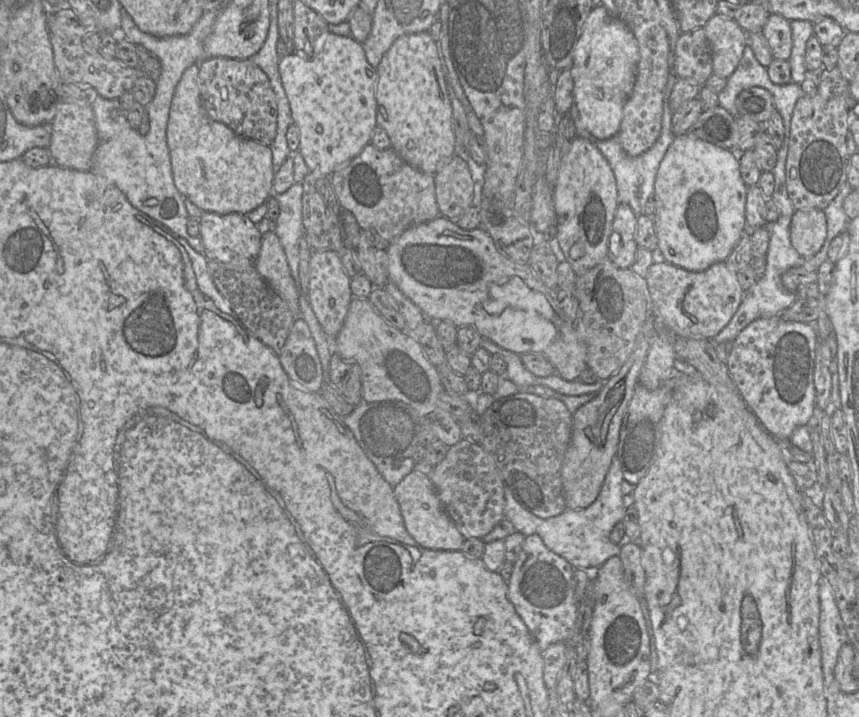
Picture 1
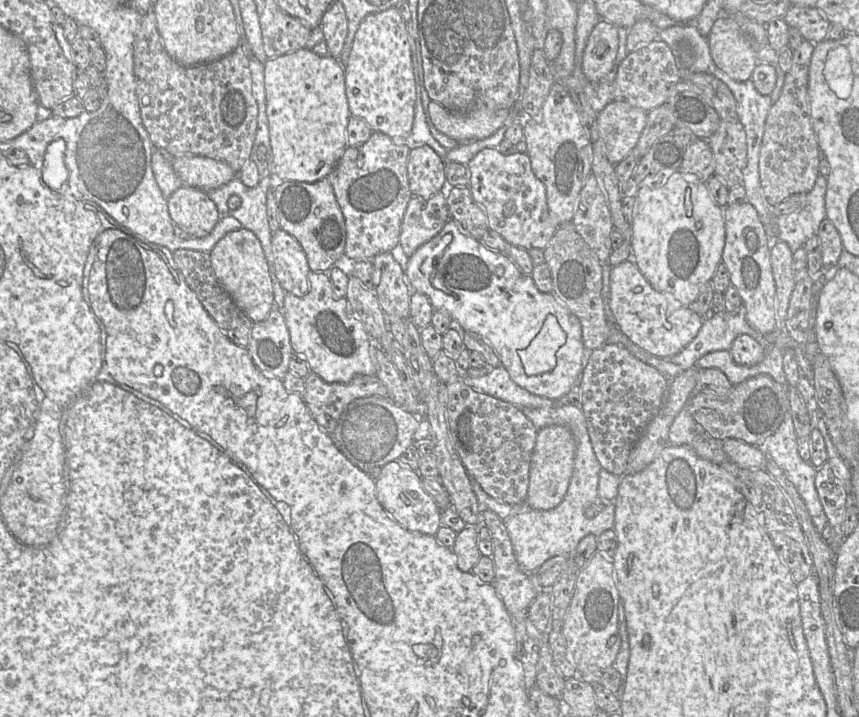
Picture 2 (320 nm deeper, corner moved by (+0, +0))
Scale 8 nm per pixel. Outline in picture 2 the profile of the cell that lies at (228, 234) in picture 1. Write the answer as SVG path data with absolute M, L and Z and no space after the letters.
M183 185L167 198L169 215L191 237L209 235L221 218L215 203L205 191Z

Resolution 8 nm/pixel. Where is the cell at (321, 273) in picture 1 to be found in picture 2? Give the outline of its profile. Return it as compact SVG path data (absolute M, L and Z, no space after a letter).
M280 229L272 234L275 275L288 293L303 297L309 291L310 268L306 254L298 241Z

